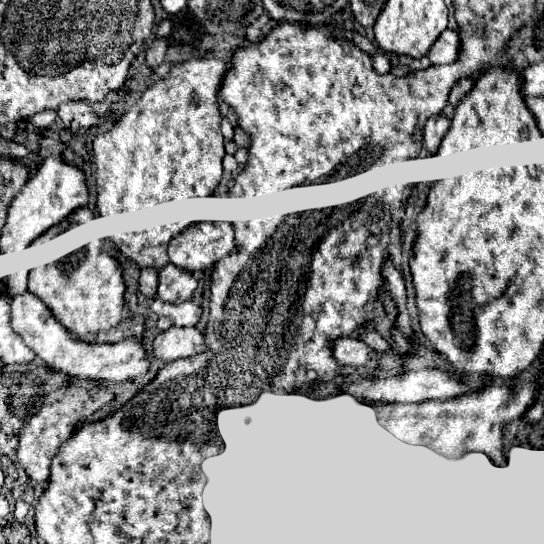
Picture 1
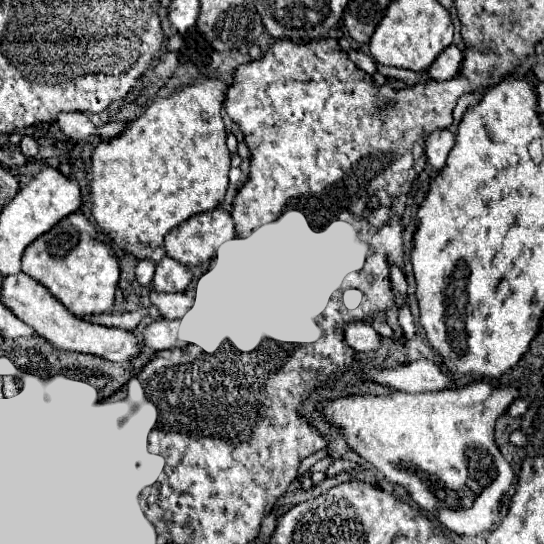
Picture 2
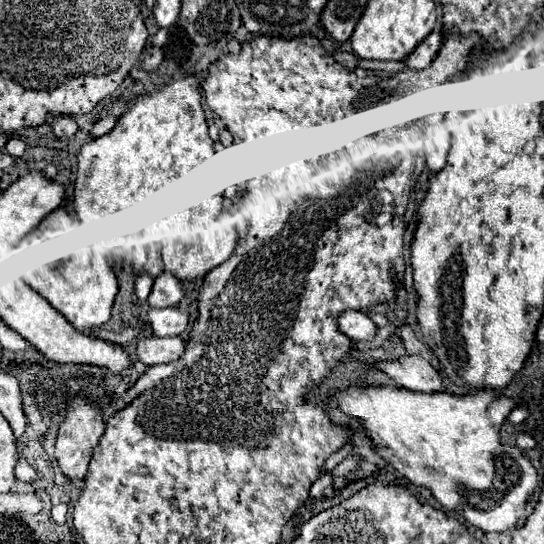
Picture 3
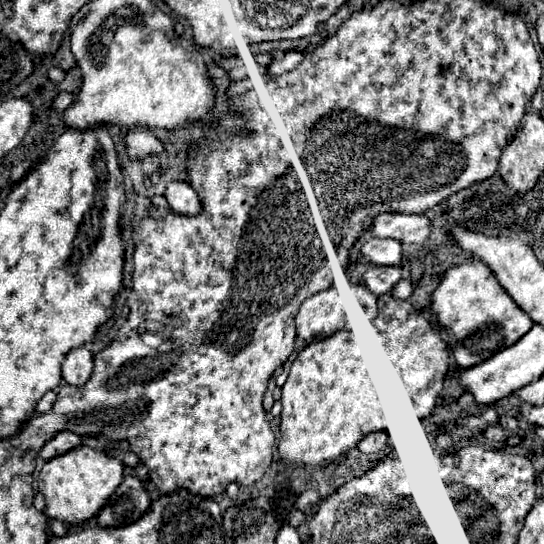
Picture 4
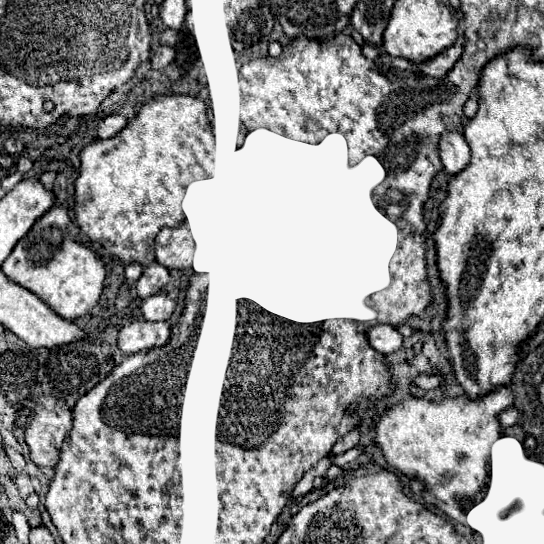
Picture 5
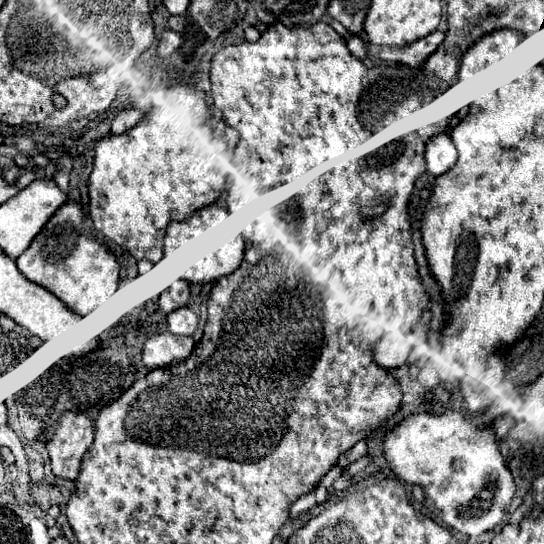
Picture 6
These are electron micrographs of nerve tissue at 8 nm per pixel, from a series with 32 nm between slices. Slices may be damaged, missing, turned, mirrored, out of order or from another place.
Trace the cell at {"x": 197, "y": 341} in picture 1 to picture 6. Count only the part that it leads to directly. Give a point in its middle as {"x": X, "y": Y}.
{"x": 162, "y": 350}

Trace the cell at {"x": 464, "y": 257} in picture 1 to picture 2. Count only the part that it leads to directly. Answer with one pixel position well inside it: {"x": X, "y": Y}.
{"x": 490, "y": 239}

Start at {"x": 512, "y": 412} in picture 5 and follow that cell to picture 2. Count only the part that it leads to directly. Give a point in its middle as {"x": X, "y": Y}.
{"x": 517, "y": 409}

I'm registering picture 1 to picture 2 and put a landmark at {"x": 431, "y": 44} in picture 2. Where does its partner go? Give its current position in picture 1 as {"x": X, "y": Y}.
{"x": 428, "y": 27}

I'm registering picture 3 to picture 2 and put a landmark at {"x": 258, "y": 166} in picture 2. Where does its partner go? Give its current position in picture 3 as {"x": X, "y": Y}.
{"x": 256, "y": 184}

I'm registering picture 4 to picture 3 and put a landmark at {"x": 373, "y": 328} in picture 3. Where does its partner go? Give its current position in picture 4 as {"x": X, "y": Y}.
{"x": 170, "y": 195}

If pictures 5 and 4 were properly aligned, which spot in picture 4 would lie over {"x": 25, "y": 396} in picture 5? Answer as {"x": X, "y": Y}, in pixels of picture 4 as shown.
{"x": 543, "y": 192}

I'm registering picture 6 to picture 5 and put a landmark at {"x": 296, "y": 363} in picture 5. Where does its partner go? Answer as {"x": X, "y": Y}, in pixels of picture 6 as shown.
{"x": 295, "y": 380}

